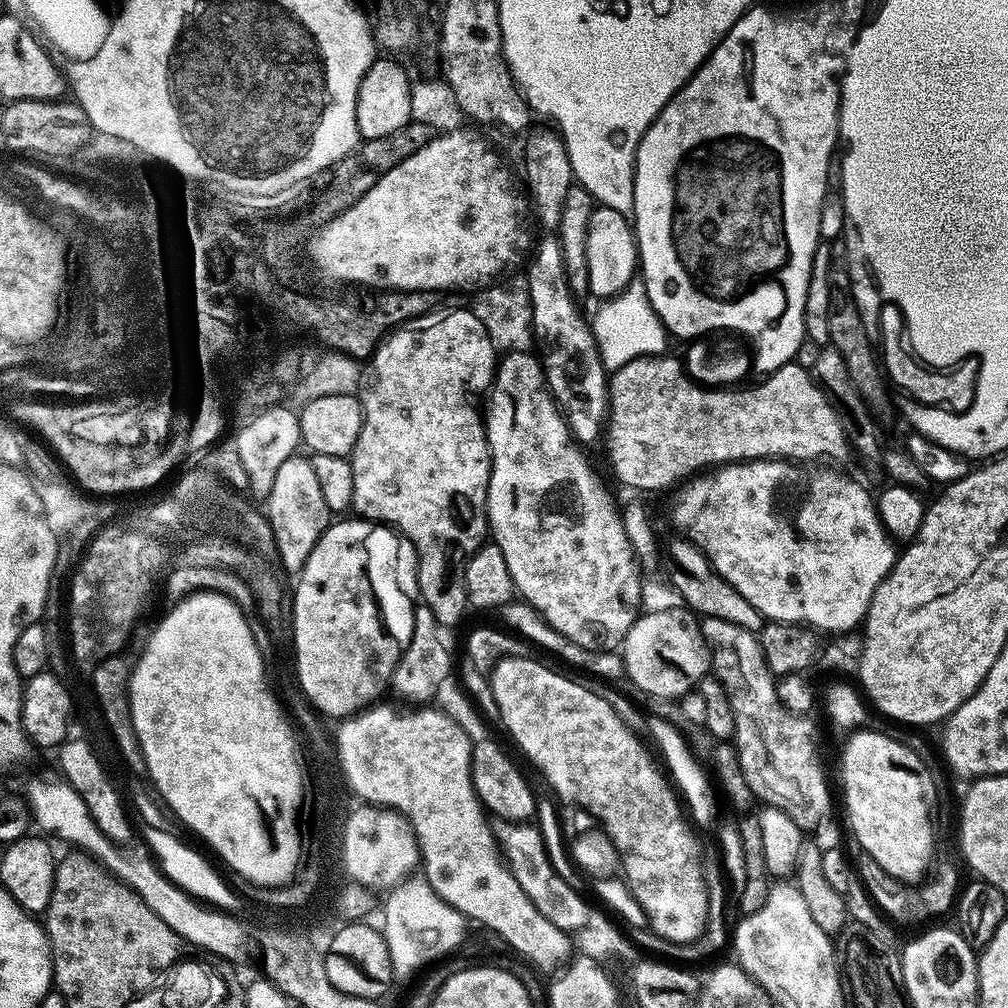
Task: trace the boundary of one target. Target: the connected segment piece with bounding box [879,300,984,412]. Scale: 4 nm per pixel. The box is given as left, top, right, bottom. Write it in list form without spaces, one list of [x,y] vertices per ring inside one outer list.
[[[893,300],[880,307],[879,335],[884,336],[882,364],[891,383],[895,387],[897,384],[905,388],[916,399],[913,401],[924,406],[944,408],[948,412],[965,412],[970,410],[970,406],[975,406],[976,396],[980,396],[980,376],[984,372],[984,359],[976,356],[976,352],[964,352],[964,356],[960,356],[960,360],[952,360],[952,364],[936,364],[936,368],[924,368],[924,364],[920,364],[920,356],[916,356],[916,344],[912,344],[908,312],[904,312],[901,304]]]

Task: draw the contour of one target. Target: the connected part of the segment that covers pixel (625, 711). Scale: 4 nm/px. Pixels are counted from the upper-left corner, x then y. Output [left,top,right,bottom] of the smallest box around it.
[587,678,716,820]

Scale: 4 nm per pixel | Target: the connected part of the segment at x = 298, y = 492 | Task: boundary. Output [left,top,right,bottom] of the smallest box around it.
[266,454,334,574]

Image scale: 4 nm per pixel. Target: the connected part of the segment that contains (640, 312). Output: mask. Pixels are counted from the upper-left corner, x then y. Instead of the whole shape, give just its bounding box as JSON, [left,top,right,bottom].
[590,279,669,369]

